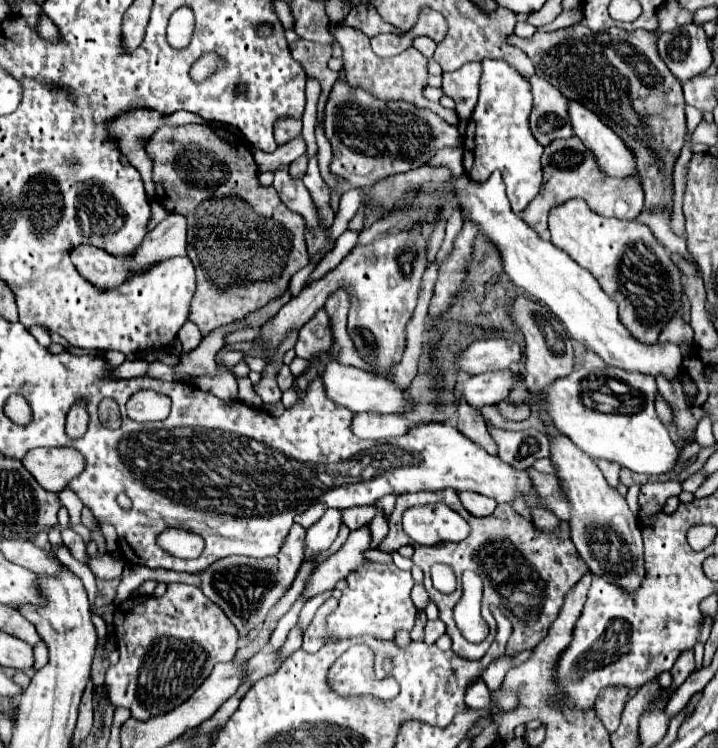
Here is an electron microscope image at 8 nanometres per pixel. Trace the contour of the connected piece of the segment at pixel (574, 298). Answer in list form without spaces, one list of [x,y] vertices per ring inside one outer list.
[[[495,170],[483,184],[475,184],[467,174],[453,180],[455,198],[463,210],[463,216],[479,224],[481,232],[499,248],[505,272],[523,292],[535,296],[545,304],[563,324],[573,340],[585,350],[597,354],[605,364],[621,368],[625,372],[649,374],[653,378],[665,376],[675,380],[681,374],[681,352],[677,344],[653,344],[647,346],[637,338],[629,336],[629,330],[621,324],[617,314],[617,302],[613,302],[597,284],[597,280],[573,262],[561,248],[545,242],[531,230],[517,214],[513,214],[505,196],[505,184],[501,174]]]

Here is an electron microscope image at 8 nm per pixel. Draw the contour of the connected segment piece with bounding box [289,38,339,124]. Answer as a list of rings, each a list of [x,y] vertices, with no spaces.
[[[299,38],[297,42],[289,44],[289,50],[291,50],[291,56],[303,64],[307,76],[316,79],[320,84],[321,93],[317,104],[317,124],[319,124],[323,122],[323,108],[329,98],[331,86],[339,78],[339,74],[329,70],[327,66],[331,58],[331,46],[323,46],[323,44],[315,44]]]

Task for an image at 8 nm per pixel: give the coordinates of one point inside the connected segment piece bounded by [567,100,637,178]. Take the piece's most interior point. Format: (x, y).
(615, 159)

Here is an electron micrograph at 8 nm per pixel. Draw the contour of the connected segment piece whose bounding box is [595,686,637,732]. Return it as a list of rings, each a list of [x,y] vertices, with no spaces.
[[[609,686],[609,690],[601,690],[601,696],[597,696],[595,710],[609,732],[617,730],[623,706],[629,698],[633,698],[633,694],[637,694],[637,690],[625,690],[623,686]]]

